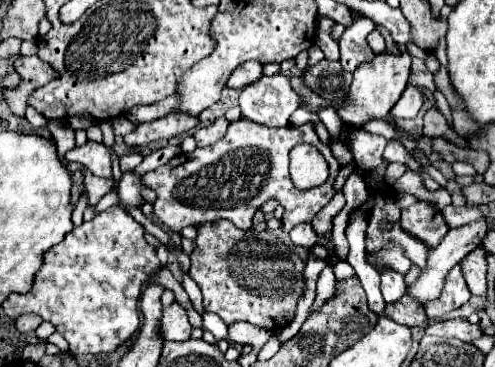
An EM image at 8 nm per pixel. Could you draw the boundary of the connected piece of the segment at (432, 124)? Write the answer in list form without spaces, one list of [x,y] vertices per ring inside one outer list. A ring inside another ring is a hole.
[[[432,106],[426,114],[424,114],[424,136],[440,136],[446,138],[453,144],[458,144],[459,147],[466,146],[464,138],[458,138],[446,124],[446,118],[438,112],[436,106]]]

